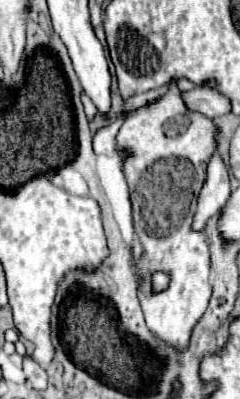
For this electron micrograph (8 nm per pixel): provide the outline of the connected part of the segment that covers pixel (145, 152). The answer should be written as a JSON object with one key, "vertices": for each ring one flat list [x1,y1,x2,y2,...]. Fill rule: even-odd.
{"vertices":[[172,79,166,93,126,119,118,131,118,147,130,147,134,153,124,167,124,175,134,199,134,223,148,259,146,269,168,269,172,273,170,287,162,293,152,293,148,283,140,287,146,327,176,353,182,353,188,349,192,329,204,315,212,295,210,249,204,233,192,229,192,217,208,161,218,151,218,127,210,117,188,111,182,91]]}

